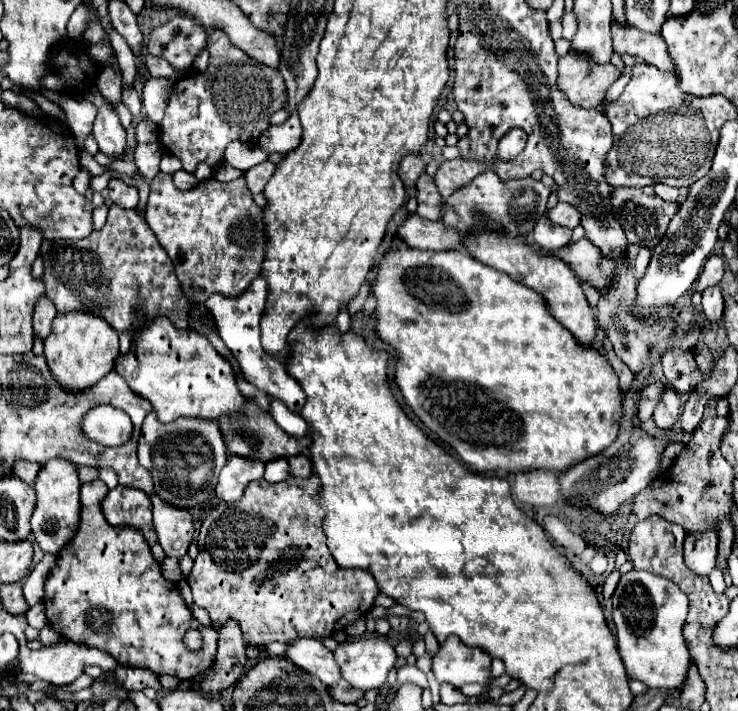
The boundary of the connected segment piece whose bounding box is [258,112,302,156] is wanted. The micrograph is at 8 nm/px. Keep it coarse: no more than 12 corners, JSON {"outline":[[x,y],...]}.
{"outline":[[294,112],[284,124],[268,128],[258,146],[286,156],[302,142]]}

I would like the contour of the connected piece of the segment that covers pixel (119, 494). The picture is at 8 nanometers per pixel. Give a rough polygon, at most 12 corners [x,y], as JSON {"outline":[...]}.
{"outline":[[116,486],[102,500],[110,524],[132,526],[156,544],[152,502]]}

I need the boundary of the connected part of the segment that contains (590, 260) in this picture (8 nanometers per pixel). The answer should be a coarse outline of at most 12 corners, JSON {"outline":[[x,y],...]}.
{"outline":[[588,238],[552,254],[580,280],[600,290],[616,262],[598,260]]}

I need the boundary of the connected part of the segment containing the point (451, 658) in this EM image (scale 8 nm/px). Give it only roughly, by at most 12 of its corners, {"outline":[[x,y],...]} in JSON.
{"outline":[[448,636],[432,658],[440,684],[488,684],[488,652]]}

